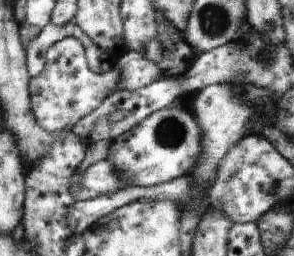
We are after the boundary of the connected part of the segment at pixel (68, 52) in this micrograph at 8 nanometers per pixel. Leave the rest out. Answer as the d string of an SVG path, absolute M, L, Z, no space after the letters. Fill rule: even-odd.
M67 37L50 46L46 54L46 68L40 76L32 78L32 108L36 108L36 124L44 124L48 132L66 129L79 123L88 112L94 108L120 84L119 64L114 70L108 70L104 74L94 74L86 66L87 58L84 58L86 50L82 42L73 37Z

